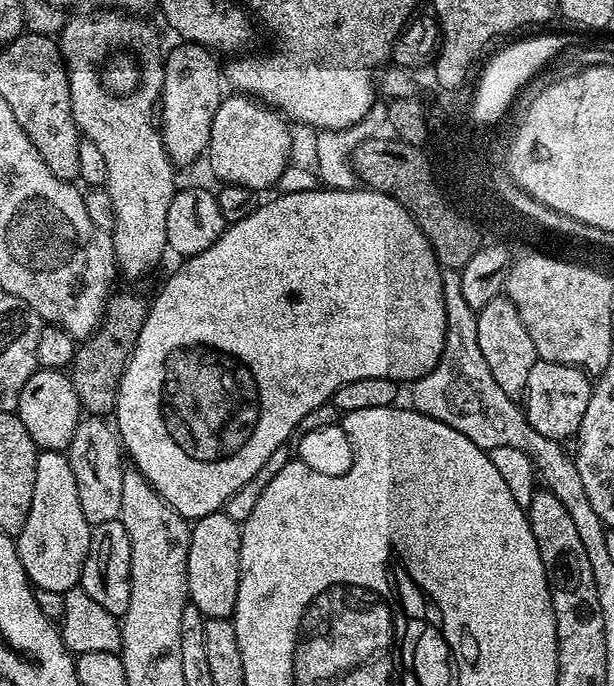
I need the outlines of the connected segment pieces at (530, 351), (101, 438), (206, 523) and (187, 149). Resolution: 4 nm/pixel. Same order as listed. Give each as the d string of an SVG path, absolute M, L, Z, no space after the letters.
M496 294L492 300L486 302L484 308L477 311L476 321L478 322L478 350L482 350L482 358L486 358L486 366L490 366L490 374L494 374L494 382L498 382L498 386L507 396L519 397L538 357L534 344L530 342L530 334L522 326L522 320L518 318L518 310L508 300L507 295Z
M84 418L74 430L72 440L66 449L66 455L70 462L70 470L74 472L74 482L78 492L78 506L82 508L82 514L90 525L111 524L120 515L122 504L120 456L122 460L122 445L114 431L113 425L104 418Z
M224 511L211 512L195 521L190 528L186 574L191 607L209 620L227 620L236 609L240 577L240 529Z
M180 42L177 48L167 49L164 57L164 77L158 101L158 131L160 141L173 165L179 166L208 147L210 126L222 99L222 68L208 48Z

